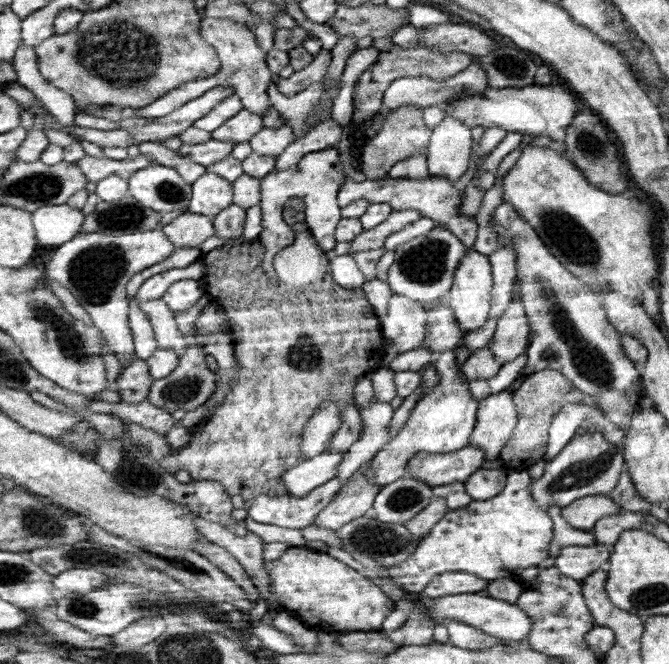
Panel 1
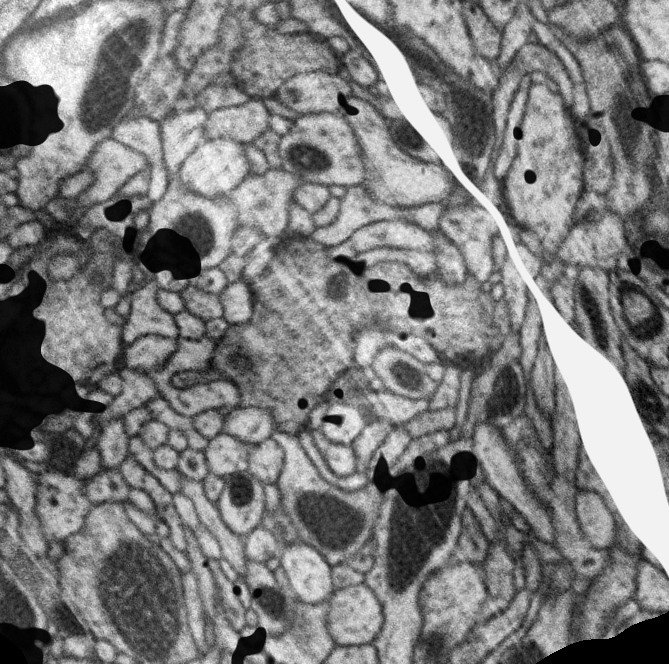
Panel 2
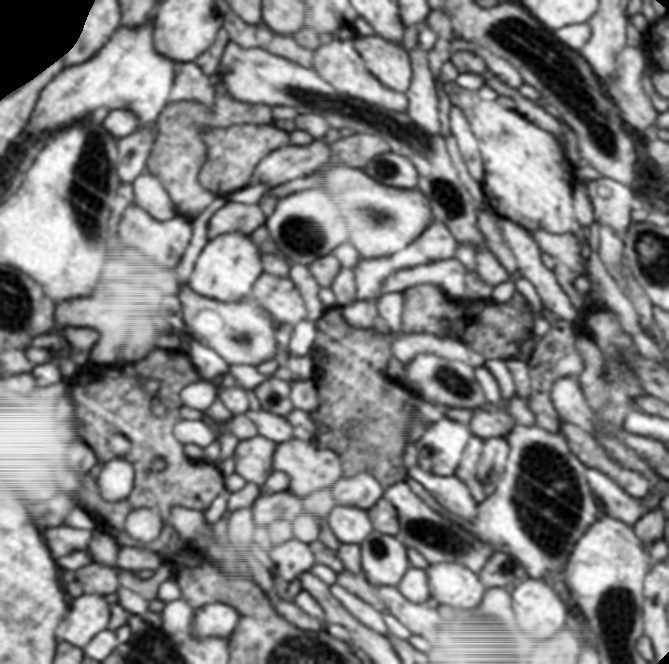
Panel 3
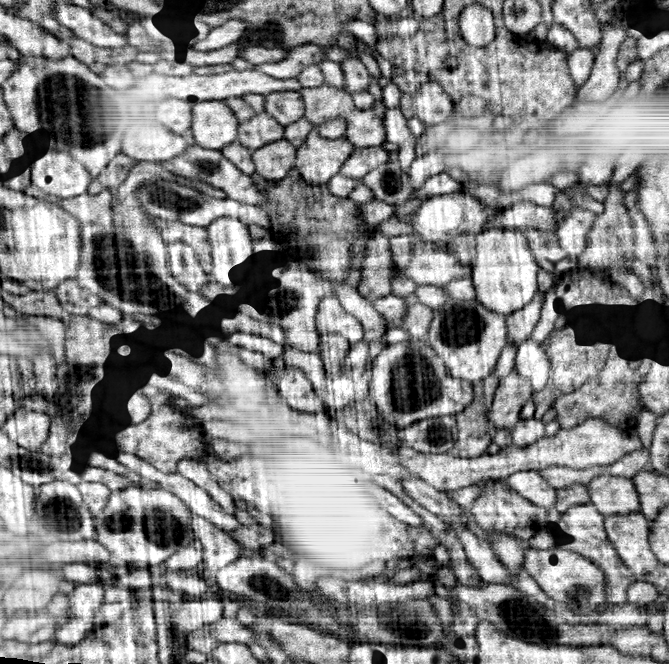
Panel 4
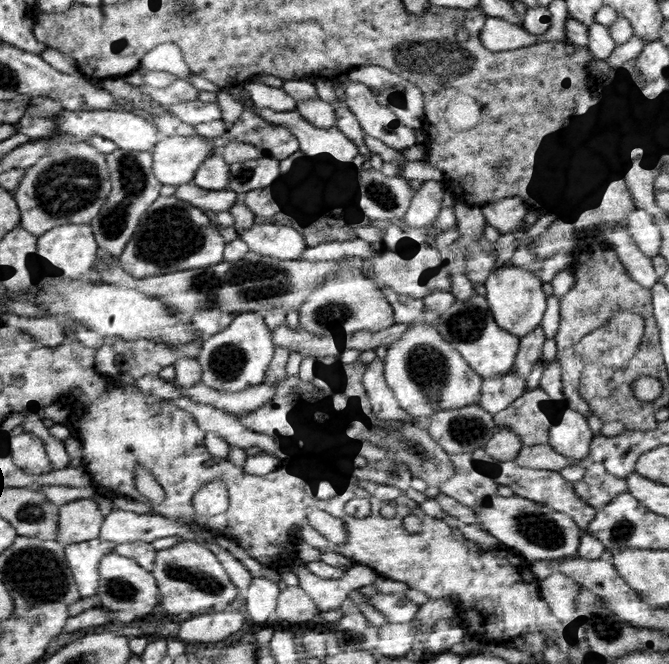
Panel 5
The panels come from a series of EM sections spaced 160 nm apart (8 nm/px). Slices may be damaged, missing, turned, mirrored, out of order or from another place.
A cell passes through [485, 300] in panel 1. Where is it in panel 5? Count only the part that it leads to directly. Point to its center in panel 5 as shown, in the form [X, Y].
[516, 297]

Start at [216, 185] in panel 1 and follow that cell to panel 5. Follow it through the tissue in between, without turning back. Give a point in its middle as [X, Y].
[260, 172]

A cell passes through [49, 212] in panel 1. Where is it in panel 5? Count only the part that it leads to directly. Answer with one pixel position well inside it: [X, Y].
[220, 201]

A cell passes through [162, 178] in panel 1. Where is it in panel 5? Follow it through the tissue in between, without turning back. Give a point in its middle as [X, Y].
[215, 173]

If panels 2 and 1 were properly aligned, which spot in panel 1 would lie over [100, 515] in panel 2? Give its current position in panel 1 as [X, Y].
[217, 60]

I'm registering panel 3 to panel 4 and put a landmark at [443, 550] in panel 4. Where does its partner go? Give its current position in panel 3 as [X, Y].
[448, 74]

